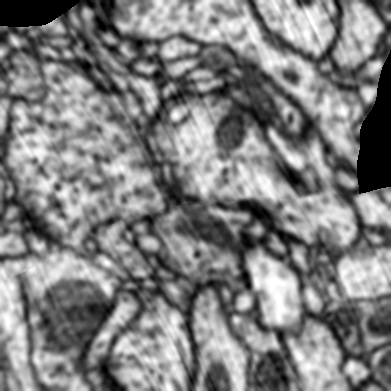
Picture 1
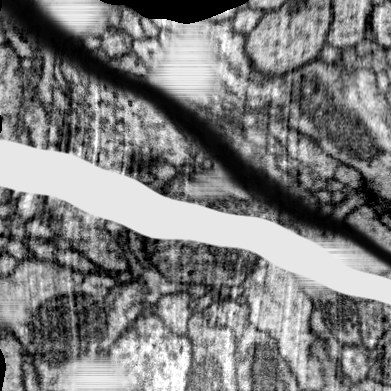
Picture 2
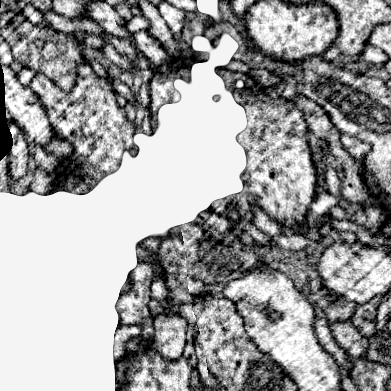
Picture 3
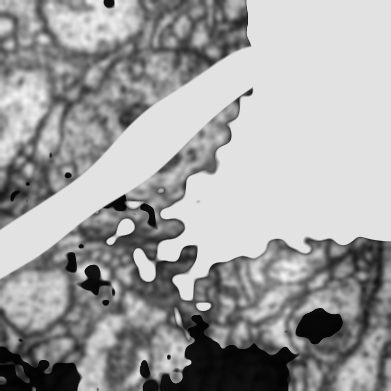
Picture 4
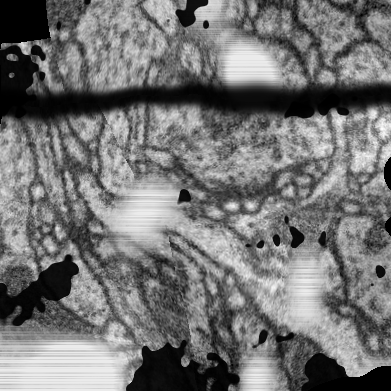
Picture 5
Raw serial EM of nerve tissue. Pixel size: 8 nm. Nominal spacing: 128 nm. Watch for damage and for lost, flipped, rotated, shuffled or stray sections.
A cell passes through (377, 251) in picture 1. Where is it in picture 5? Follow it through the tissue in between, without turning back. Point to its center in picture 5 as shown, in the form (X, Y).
(368, 253)

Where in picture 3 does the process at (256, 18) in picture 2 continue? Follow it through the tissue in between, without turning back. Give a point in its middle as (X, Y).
(241, 3)

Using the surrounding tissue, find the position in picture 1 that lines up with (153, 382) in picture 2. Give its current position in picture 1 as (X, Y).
(164, 372)

